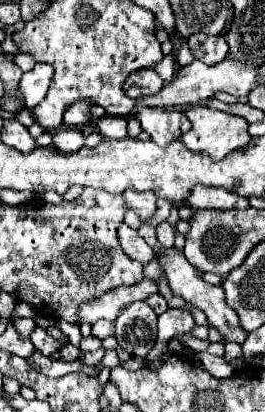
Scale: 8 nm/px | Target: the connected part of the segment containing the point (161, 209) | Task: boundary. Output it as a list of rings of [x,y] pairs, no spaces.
[[[158,199],[157,210],[154,215],[148,218],[145,222],[157,227],[160,223],[167,220],[170,216],[170,210],[172,208],[172,202],[166,199]]]

